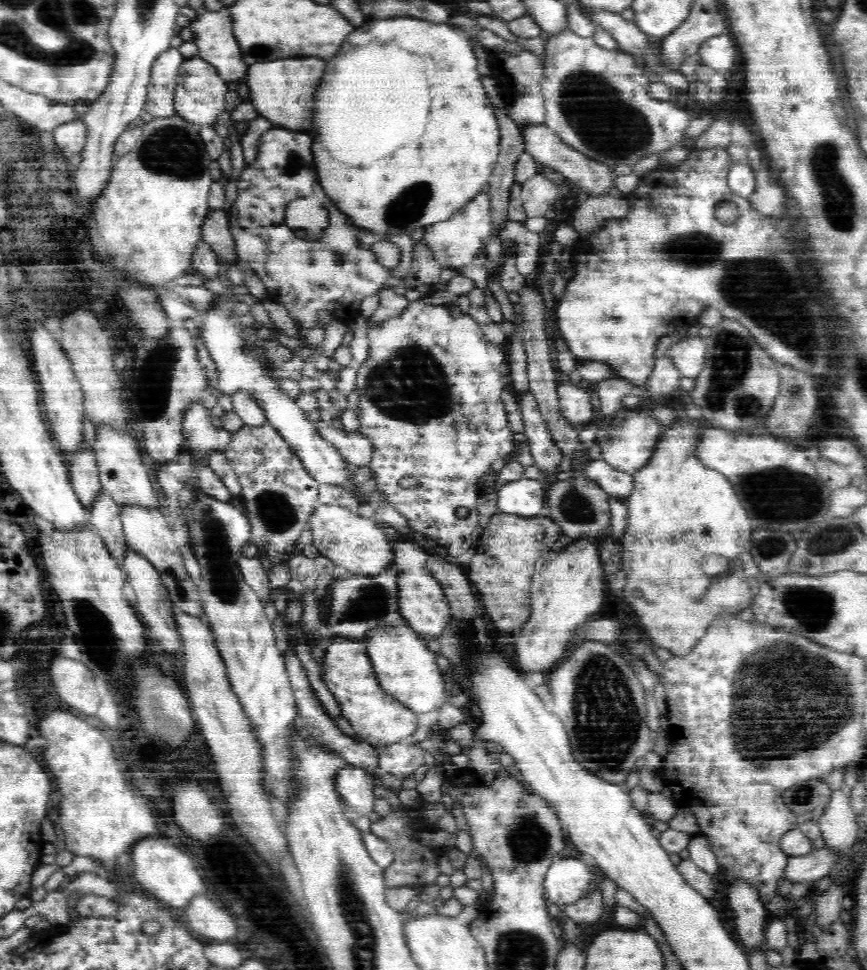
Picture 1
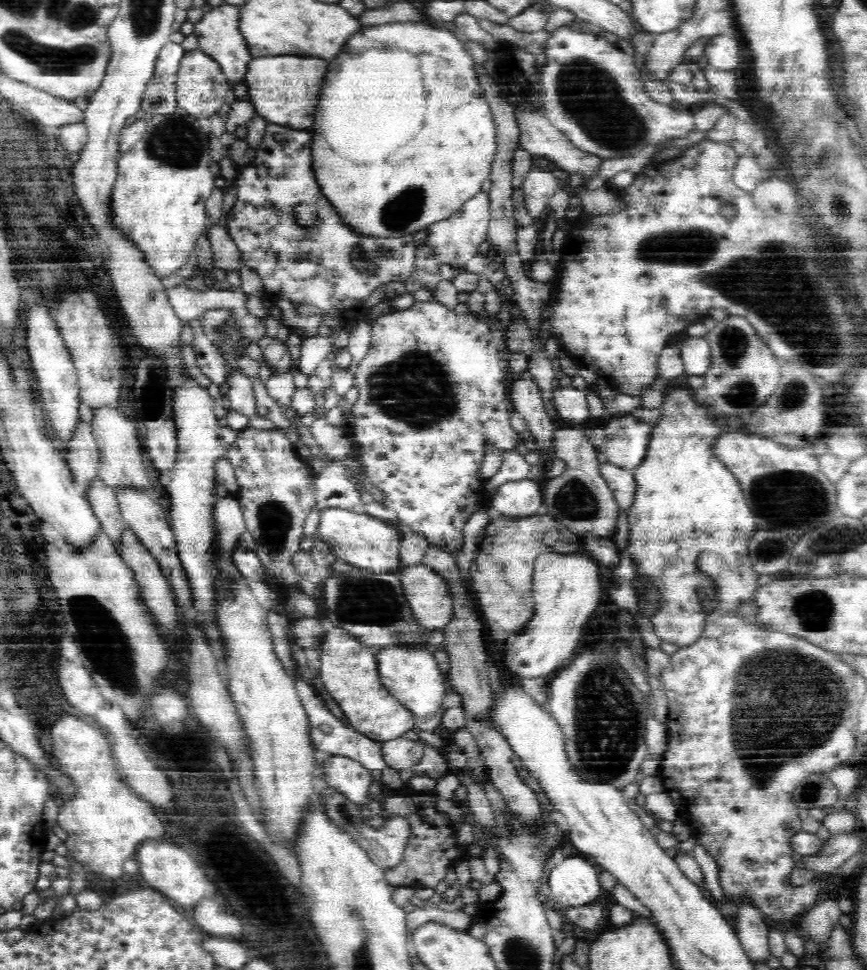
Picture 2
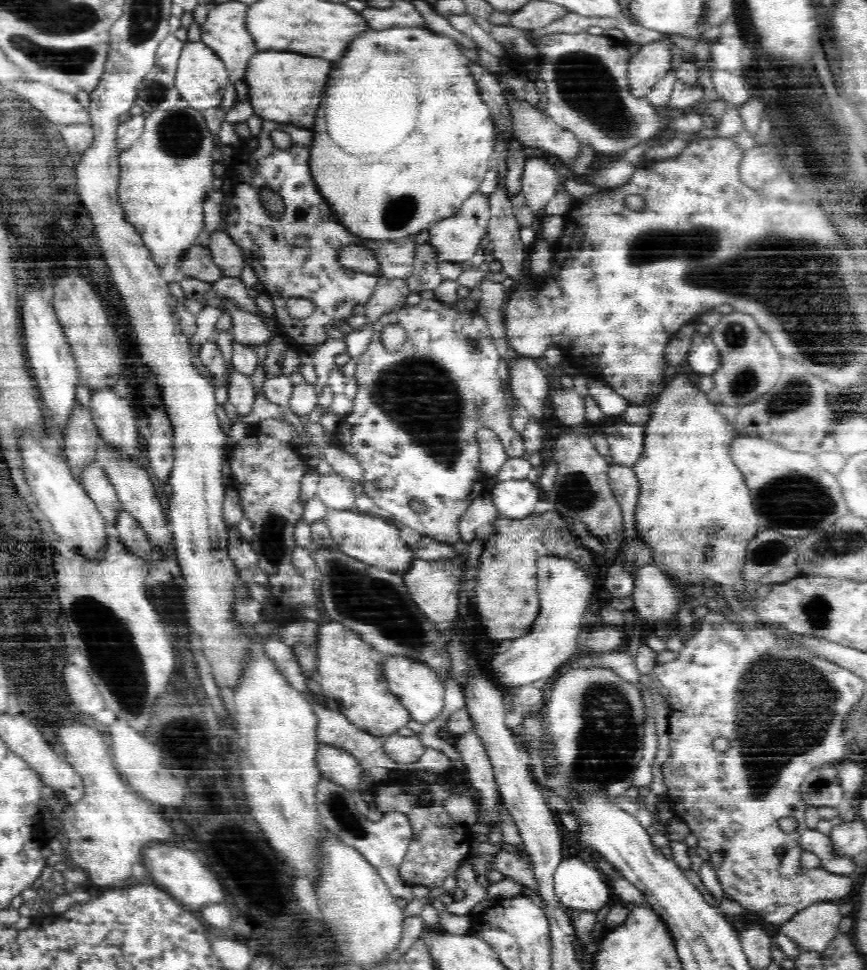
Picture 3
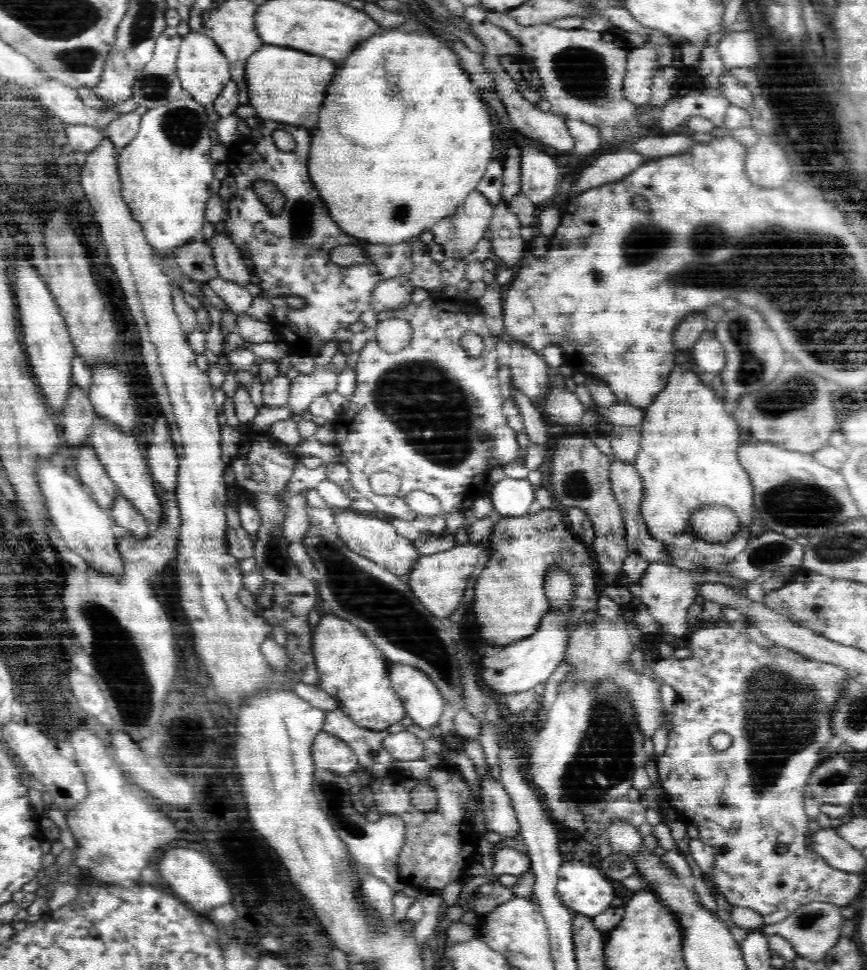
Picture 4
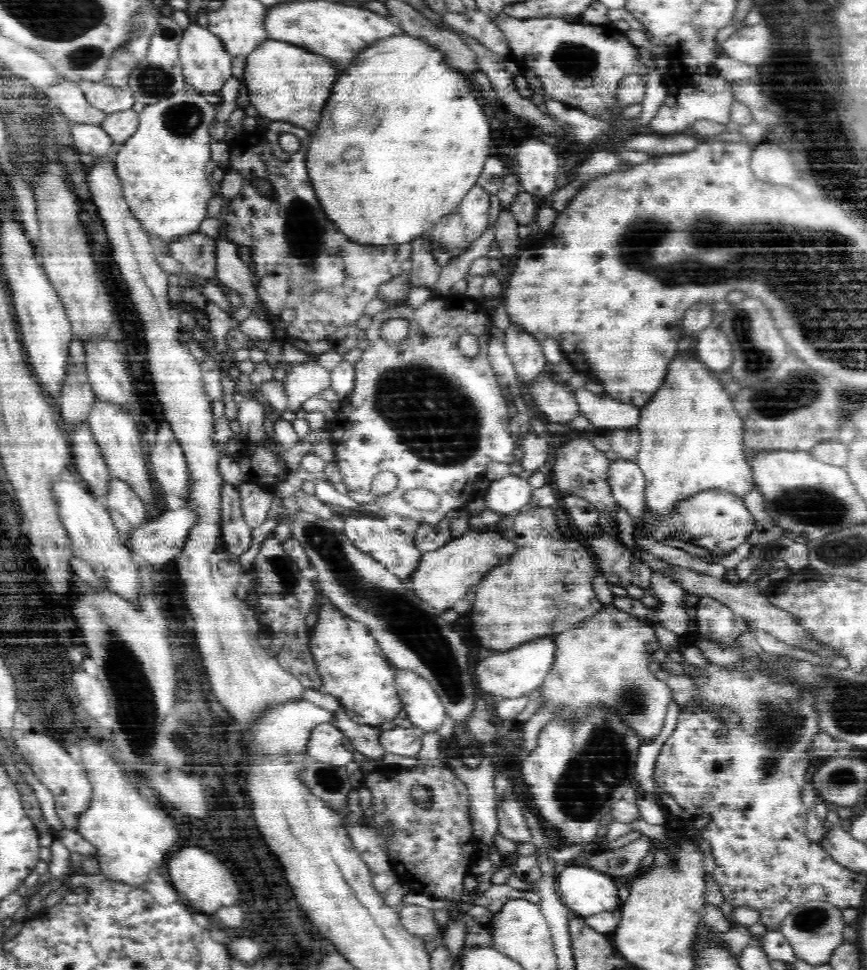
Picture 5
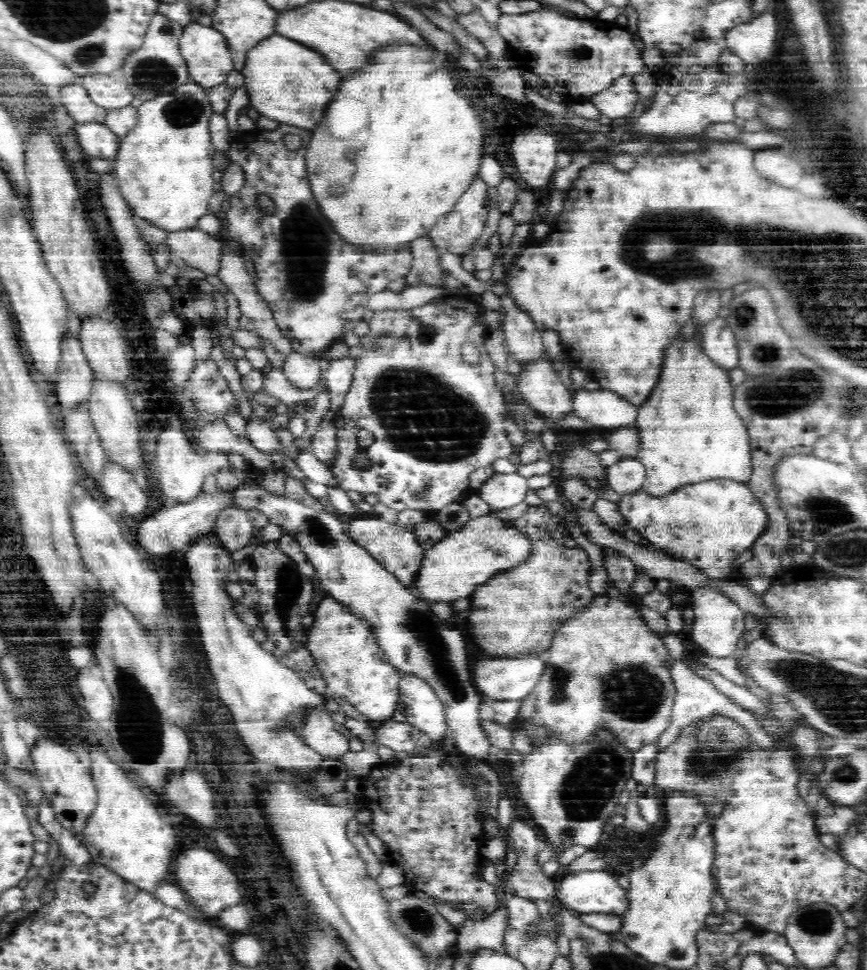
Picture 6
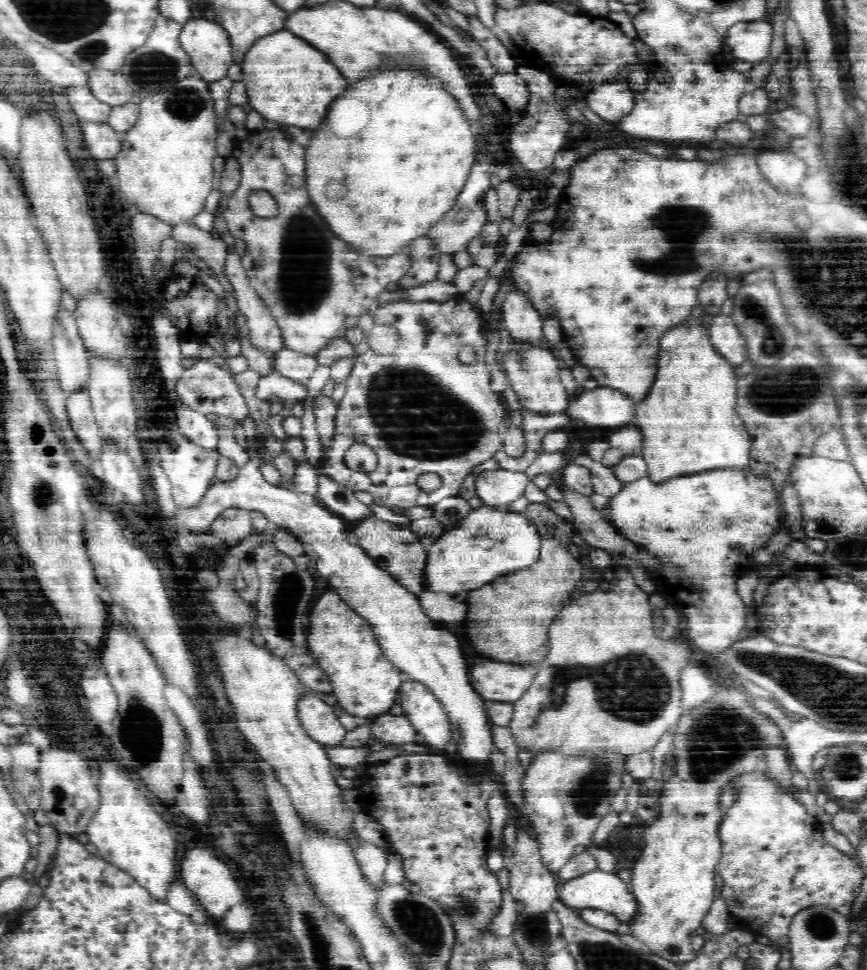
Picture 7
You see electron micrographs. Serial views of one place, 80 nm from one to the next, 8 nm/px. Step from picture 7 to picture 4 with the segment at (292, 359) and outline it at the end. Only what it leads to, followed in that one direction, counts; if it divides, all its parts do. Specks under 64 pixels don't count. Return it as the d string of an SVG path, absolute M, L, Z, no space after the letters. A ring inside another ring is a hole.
M314 367L310 372L300 372L289 385L287 406L300 415L316 396L327 395L336 389L336 372Z

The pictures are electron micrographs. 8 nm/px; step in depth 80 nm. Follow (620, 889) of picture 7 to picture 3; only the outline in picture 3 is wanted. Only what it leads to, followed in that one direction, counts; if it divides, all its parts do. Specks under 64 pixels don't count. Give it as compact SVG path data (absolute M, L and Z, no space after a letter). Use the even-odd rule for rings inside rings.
M579 858L564 859L556 869L554 880L556 896L569 910L596 914L607 903L615 900L611 881L599 869Z

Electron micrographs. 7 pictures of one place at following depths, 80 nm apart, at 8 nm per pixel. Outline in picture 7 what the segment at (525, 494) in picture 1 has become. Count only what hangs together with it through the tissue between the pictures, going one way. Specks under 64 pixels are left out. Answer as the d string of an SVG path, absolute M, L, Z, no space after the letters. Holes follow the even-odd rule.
M486 470L478 474L474 488L484 504L510 505L524 493L528 476L512 470Z

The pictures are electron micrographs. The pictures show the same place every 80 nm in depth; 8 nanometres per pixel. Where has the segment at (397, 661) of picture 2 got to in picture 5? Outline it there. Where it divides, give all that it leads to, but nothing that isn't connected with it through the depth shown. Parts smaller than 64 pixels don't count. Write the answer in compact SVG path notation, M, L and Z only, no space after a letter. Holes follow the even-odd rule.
M399 671L395 680L401 705L406 711L410 722L425 733L438 735L440 725L448 718L448 715L439 695L432 689L432 686L414 672Z

